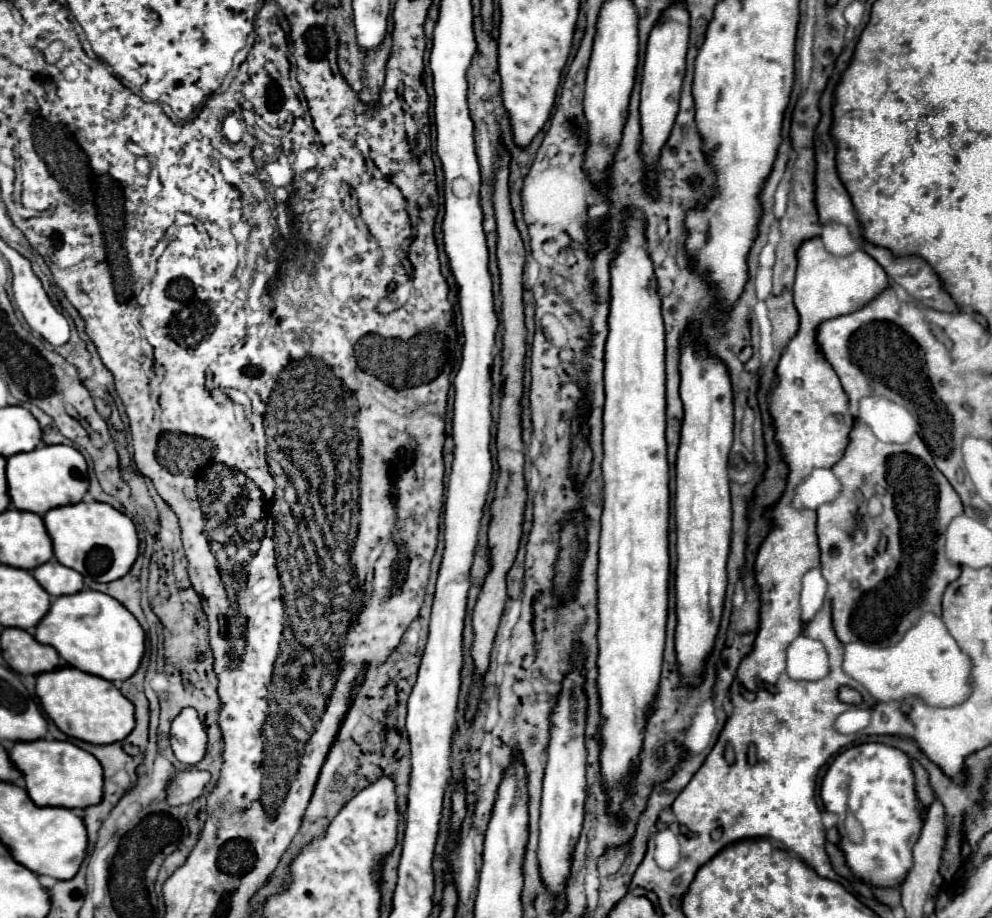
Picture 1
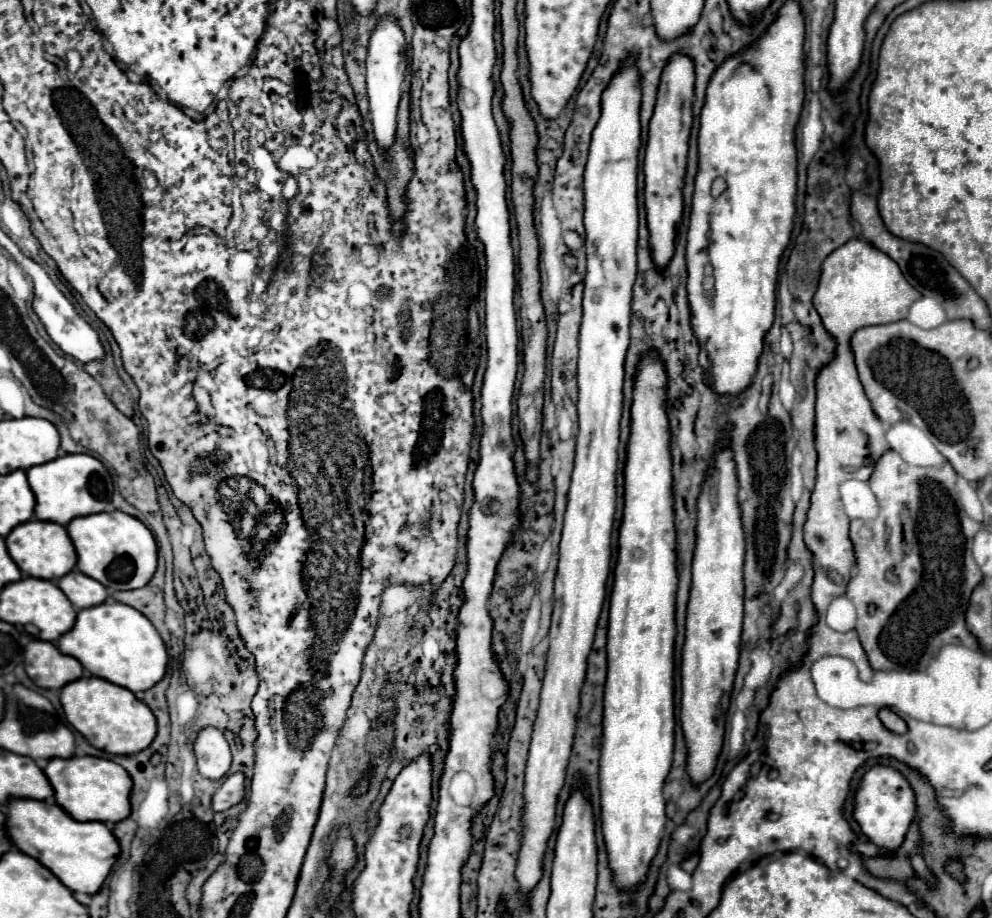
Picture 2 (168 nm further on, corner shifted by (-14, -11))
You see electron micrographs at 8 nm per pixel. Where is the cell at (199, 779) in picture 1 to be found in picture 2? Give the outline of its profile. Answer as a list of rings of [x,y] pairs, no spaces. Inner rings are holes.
[[[234,773],[230,775],[222,787],[214,793],[214,799],[212,799],[212,809],[214,811],[226,811],[230,809],[232,805],[240,803],[244,799],[244,773]]]

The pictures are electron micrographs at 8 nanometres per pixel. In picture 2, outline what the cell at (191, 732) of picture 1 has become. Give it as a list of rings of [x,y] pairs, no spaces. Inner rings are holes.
[[[206,727],[198,733],[194,743],[194,753],[198,759],[200,773],[208,779],[222,779],[232,765],[228,741],[214,727]]]

